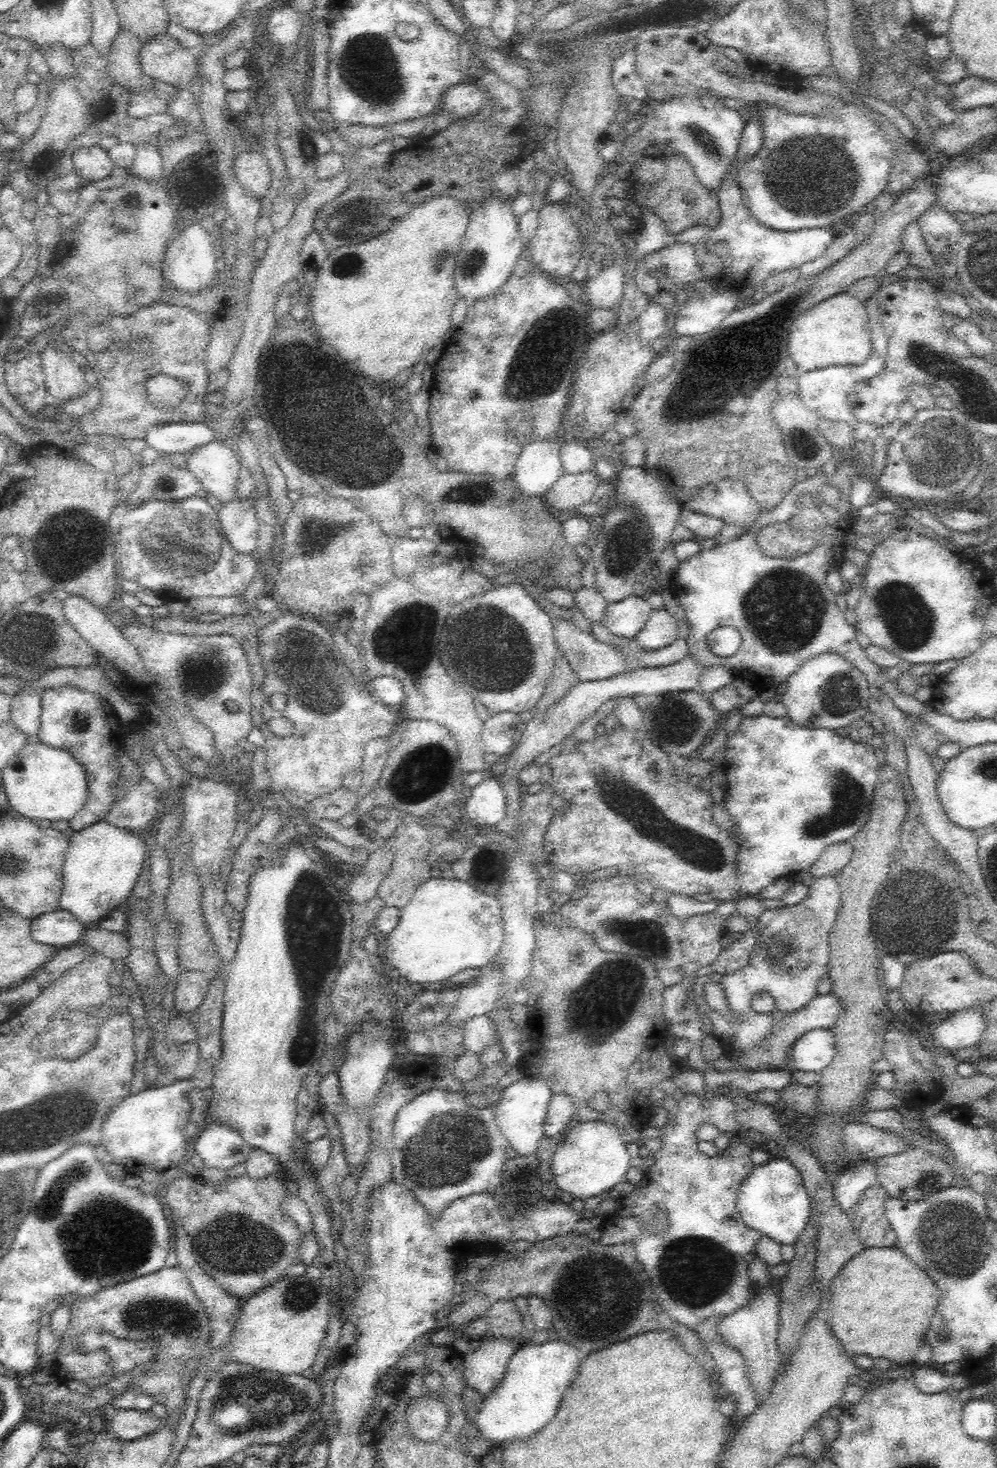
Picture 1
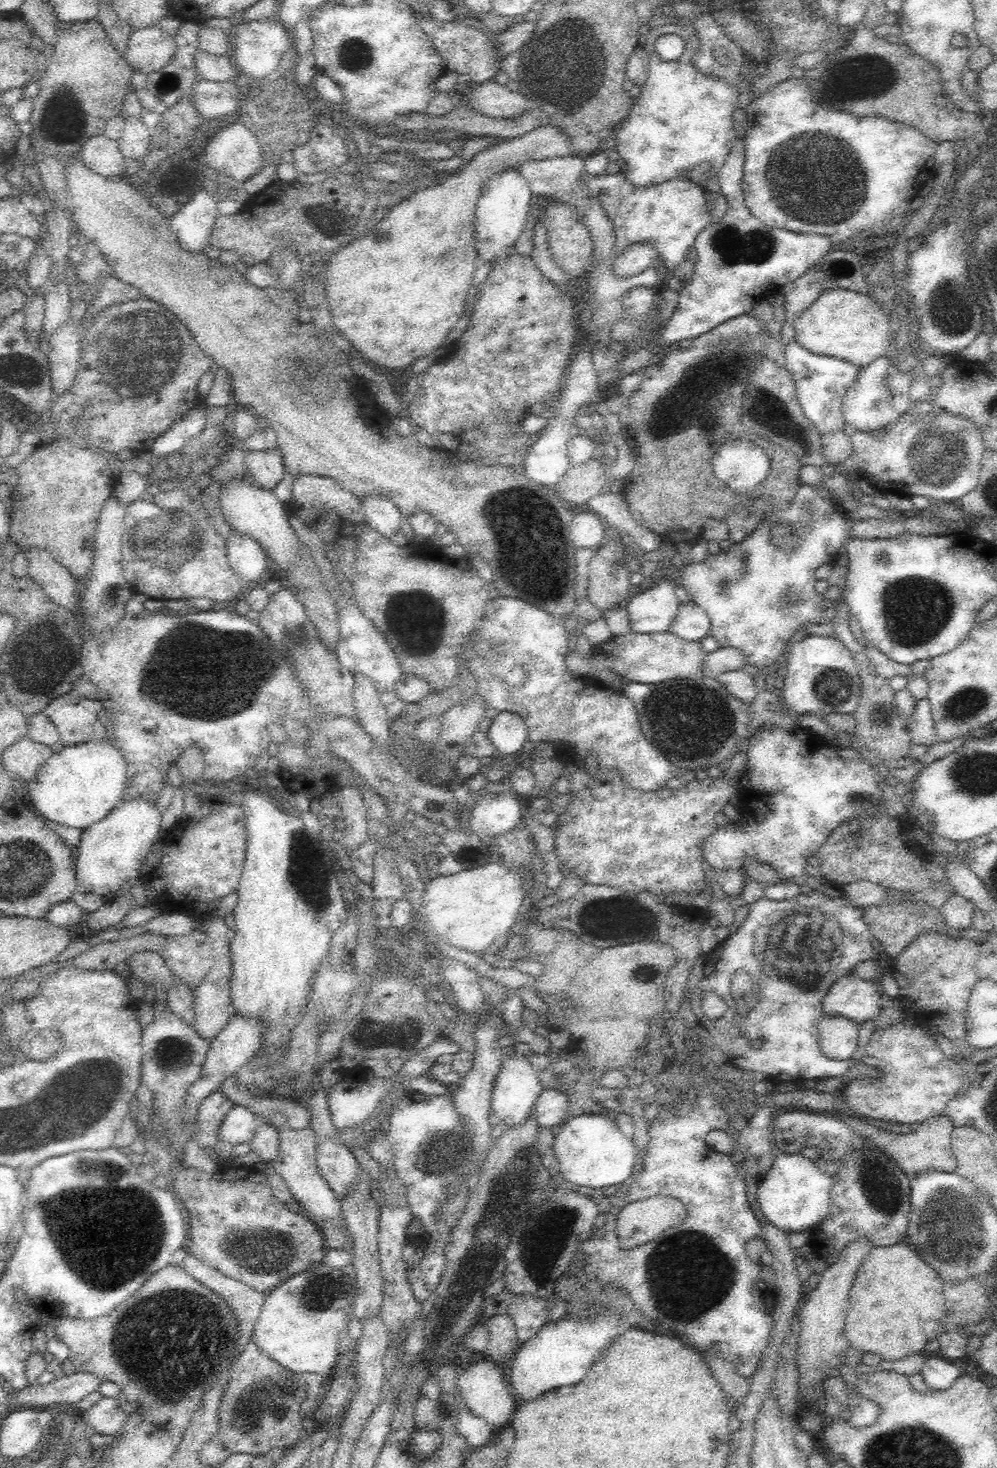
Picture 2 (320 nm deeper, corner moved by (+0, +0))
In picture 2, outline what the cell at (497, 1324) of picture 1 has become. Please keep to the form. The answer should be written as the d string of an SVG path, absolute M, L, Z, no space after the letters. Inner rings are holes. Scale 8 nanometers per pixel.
M508 1313L488 1320L489 1339L485 1354L488 1359L501 1366L508 1366L522 1342L517 1337L513 1318Z

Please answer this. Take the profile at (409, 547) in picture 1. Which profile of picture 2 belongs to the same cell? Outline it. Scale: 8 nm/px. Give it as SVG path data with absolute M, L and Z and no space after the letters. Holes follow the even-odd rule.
M370 494L361 501L367 528L373 528L380 534L392 538L398 532L400 522L405 519L400 509L389 498L379 494Z

